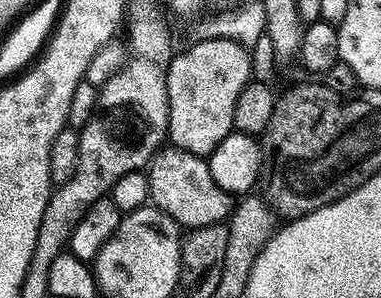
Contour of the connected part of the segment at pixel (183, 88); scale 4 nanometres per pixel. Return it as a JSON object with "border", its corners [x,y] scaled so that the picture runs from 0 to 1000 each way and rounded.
{"border":[[[562,121],[509,138],[444,205],[433,292],[444,326],[441,473],[475,503],[546,523],[596,453],[614,446],[617,336],[664,262],[656,171],[619,124]]]}

